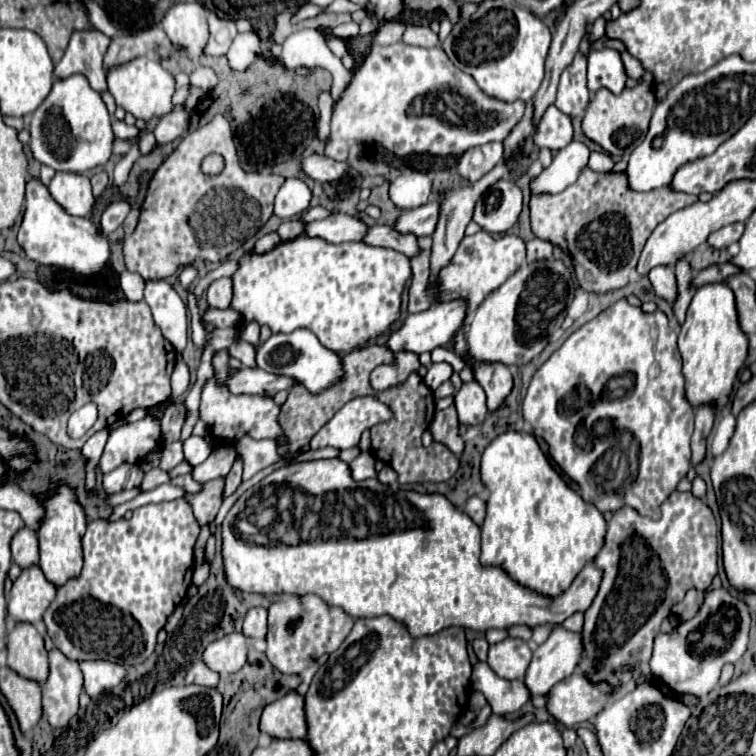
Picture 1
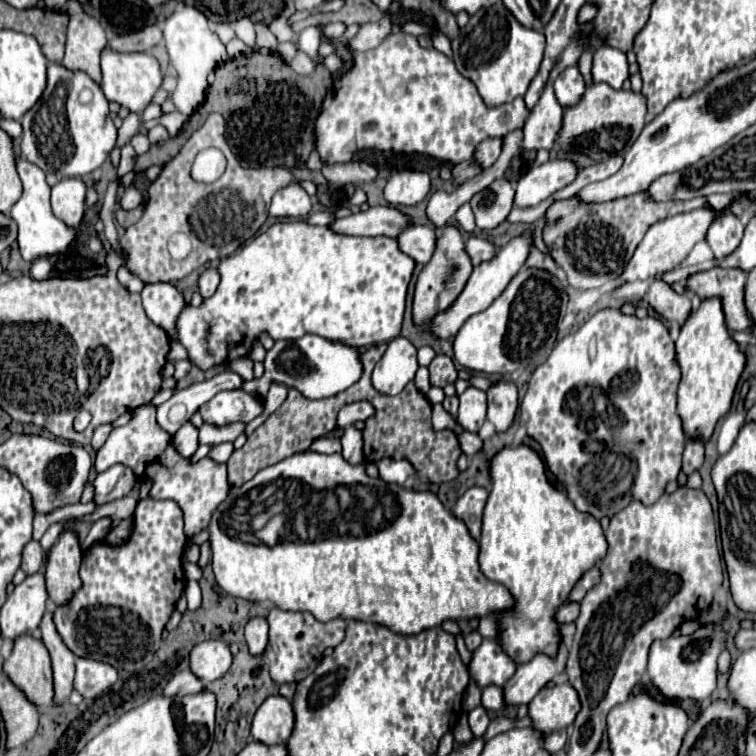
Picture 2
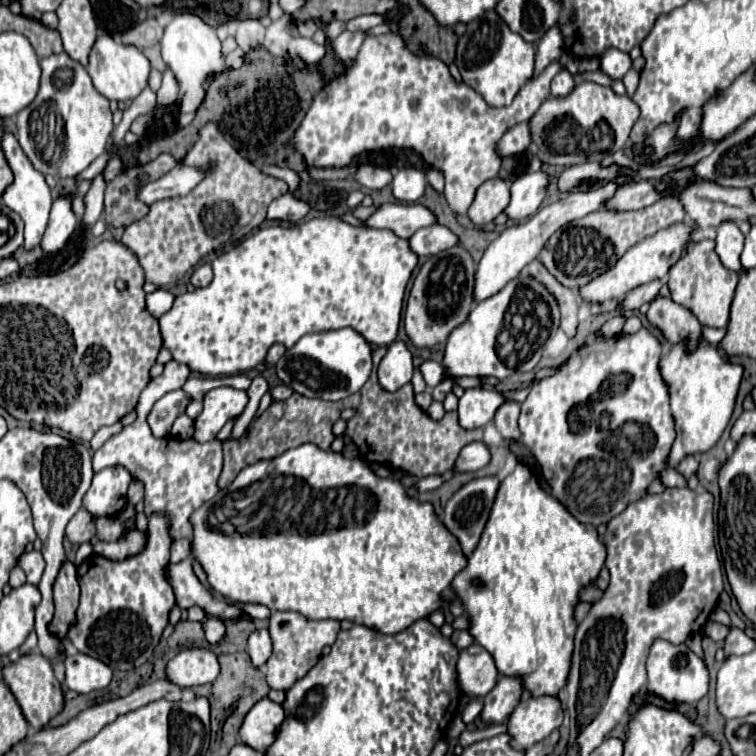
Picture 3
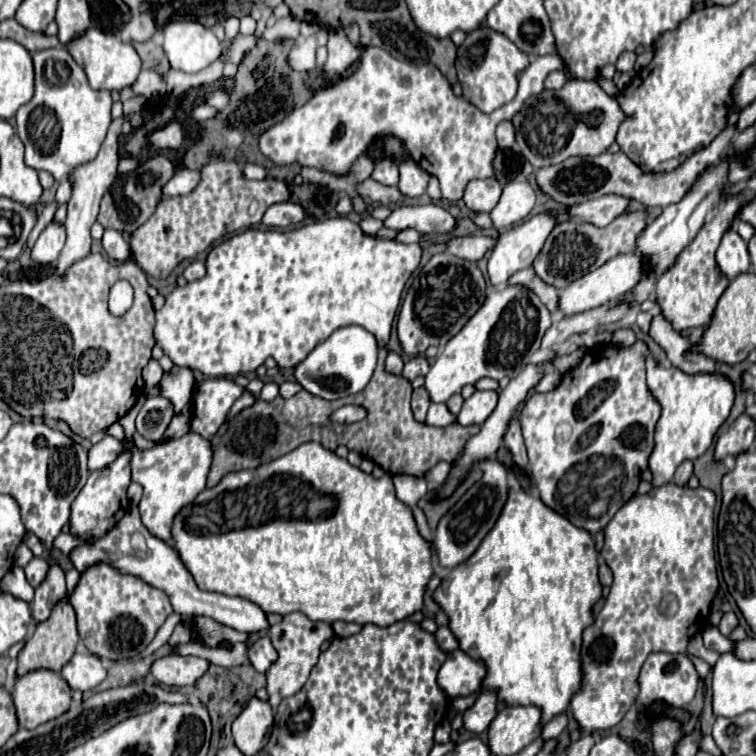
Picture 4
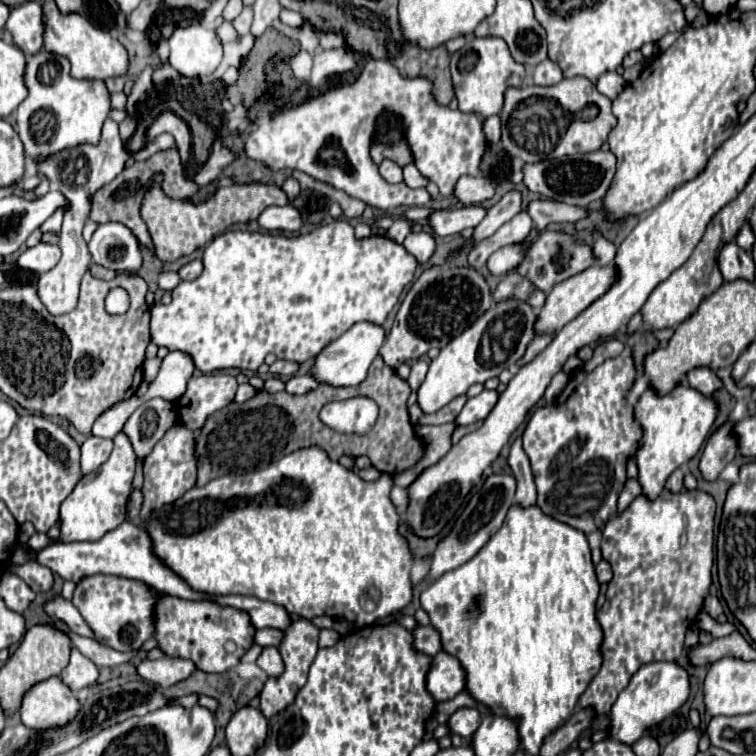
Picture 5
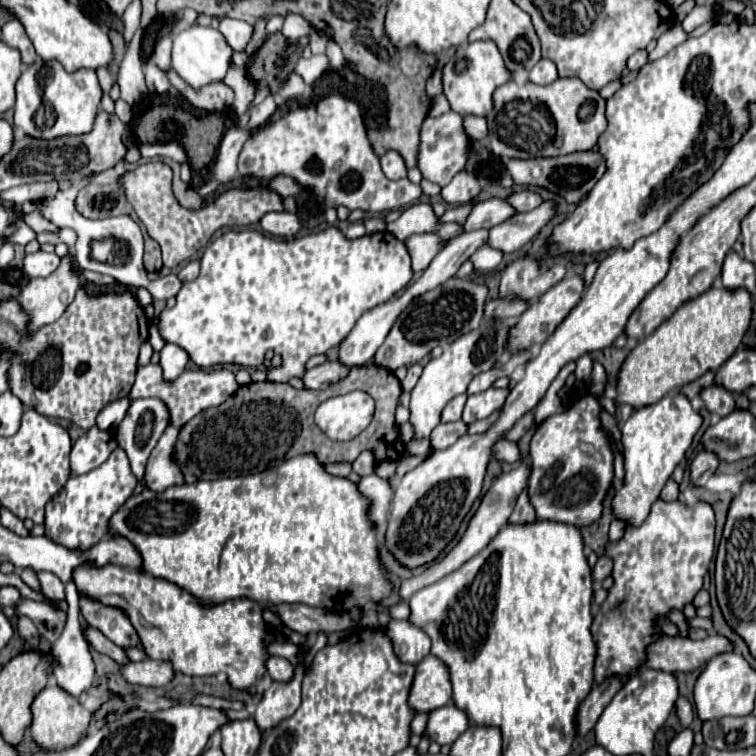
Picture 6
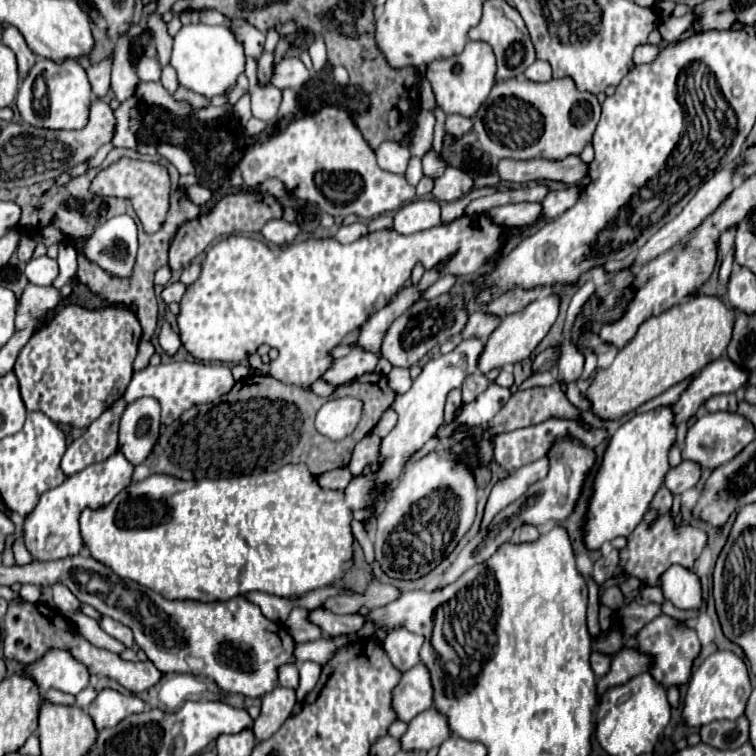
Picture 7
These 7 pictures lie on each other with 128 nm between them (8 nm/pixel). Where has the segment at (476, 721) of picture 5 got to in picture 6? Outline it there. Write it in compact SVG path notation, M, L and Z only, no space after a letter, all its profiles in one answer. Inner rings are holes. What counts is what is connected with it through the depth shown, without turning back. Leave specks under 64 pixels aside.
M450 702L444 708L436 708L430 712L426 734L430 736L430 740L438 744L452 744L452 740L456 740L460 732L466 732L468 726L470 726L468 714L460 712L460 708L456 708Z

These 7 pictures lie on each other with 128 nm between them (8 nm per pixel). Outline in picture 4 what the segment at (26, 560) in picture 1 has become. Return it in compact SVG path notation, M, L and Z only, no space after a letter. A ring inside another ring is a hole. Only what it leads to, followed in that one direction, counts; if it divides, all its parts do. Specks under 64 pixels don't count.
M32 558L28 564L26 564L26 578L28 578L28 582L36 588L42 580L44 580L44 576L46 576L46 572L48 572L48 562L46 562L46 558Z

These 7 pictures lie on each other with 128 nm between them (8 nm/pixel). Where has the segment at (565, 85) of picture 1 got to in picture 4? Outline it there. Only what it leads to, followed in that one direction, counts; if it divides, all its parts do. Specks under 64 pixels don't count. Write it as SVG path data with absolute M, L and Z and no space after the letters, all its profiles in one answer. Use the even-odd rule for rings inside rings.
M552 72L546 78L546 90L560 90L566 84L566 76L564 72Z

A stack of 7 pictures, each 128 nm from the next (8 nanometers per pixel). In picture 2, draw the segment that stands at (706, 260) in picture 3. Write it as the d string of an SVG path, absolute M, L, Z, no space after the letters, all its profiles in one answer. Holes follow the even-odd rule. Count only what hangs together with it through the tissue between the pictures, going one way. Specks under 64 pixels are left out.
M712 268L690 276L686 288L696 292L700 300L722 296L726 326L732 330L750 330L754 324L752 316L748 316L748 310L744 308L746 278L746 272L738 268Z

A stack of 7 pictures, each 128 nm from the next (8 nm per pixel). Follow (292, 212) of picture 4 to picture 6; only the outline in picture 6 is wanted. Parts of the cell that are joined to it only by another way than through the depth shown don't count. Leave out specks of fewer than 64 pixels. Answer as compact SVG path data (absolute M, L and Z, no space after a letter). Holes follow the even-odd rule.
M268 212L262 216L260 220L262 228L274 236L284 236L284 238L290 238L290 236L296 236L296 232L300 230L300 222L298 222L298 216L292 214L292 212Z

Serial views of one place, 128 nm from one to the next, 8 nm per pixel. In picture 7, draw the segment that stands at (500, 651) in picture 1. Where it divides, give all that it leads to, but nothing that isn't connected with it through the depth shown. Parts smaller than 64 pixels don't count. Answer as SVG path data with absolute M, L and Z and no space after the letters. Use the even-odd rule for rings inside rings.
M420 662L402 674L402 680L392 696L392 708L396 710L398 720L410 722L420 712L432 708L432 696L432 678L428 676L428 668Z

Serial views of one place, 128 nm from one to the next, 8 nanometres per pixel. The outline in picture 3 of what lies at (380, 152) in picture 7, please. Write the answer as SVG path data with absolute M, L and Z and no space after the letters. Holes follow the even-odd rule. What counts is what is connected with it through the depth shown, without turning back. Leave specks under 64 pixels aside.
M372 164L359 165L352 176L358 184L362 184L364 188L370 190L378 190L384 188L386 184L392 180L393 176L386 170L386 168L378 168Z

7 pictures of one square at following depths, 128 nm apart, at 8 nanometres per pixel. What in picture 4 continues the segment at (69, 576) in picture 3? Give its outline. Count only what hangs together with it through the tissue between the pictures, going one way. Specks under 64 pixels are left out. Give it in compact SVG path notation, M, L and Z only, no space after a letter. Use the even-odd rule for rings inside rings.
M66 596L54 606L50 618L36 626L36 632L32 634L32 638L28 638L26 646L18 654L18 676L34 668L56 668L56 672L60 672L62 666L72 658L76 648L78 648L78 620L70 604L70 598Z

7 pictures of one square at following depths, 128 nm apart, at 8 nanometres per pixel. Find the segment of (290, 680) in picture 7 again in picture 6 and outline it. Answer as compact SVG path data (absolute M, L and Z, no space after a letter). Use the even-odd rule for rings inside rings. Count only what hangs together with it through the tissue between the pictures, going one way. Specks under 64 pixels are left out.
M270 656L266 660L266 672L272 680L280 680L280 682L288 682L294 674L294 666L280 656Z

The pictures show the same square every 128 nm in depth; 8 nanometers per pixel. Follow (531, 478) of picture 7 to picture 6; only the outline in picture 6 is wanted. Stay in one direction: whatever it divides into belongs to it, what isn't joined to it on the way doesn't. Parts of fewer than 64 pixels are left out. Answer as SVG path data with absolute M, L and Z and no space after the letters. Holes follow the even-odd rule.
M520 464L518 468L514 468L514 470L498 476L498 478L492 482L490 490L484 494L484 498L480 500L480 506L478 506L478 510L474 512L472 520L468 522L468 528L466 528L464 536L460 538L460 542L458 542L442 560L436 560L436 564L430 564L422 574L418 574L418 576L414 576L414 578L410 578L410 580L404 580L402 586L398 588L398 590L400 590L400 596L402 596L404 600L408 600L408 598L410 598L414 592L418 592L420 588L438 582L440 578L444 578L444 576L448 576L450 572L458 570L464 562L468 562L468 560L470 560L472 556L476 556L480 550L484 550L484 548L488 546L488 542L498 534L498 530L508 522L508 516L512 514L512 508L514 508L514 504L516 504L518 494L526 488L528 474L530 474L528 466L526 466L526 464Z

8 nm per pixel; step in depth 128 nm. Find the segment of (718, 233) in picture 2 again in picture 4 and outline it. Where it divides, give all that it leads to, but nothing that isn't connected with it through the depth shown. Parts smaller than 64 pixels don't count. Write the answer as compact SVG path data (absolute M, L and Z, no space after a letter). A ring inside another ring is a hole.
M730 228L720 242L720 248L716 252L716 262L722 270L722 274L726 274L730 280L736 278L742 272L750 270L750 258L748 258L748 250L746 250L746 242L740 238L740 234Z

